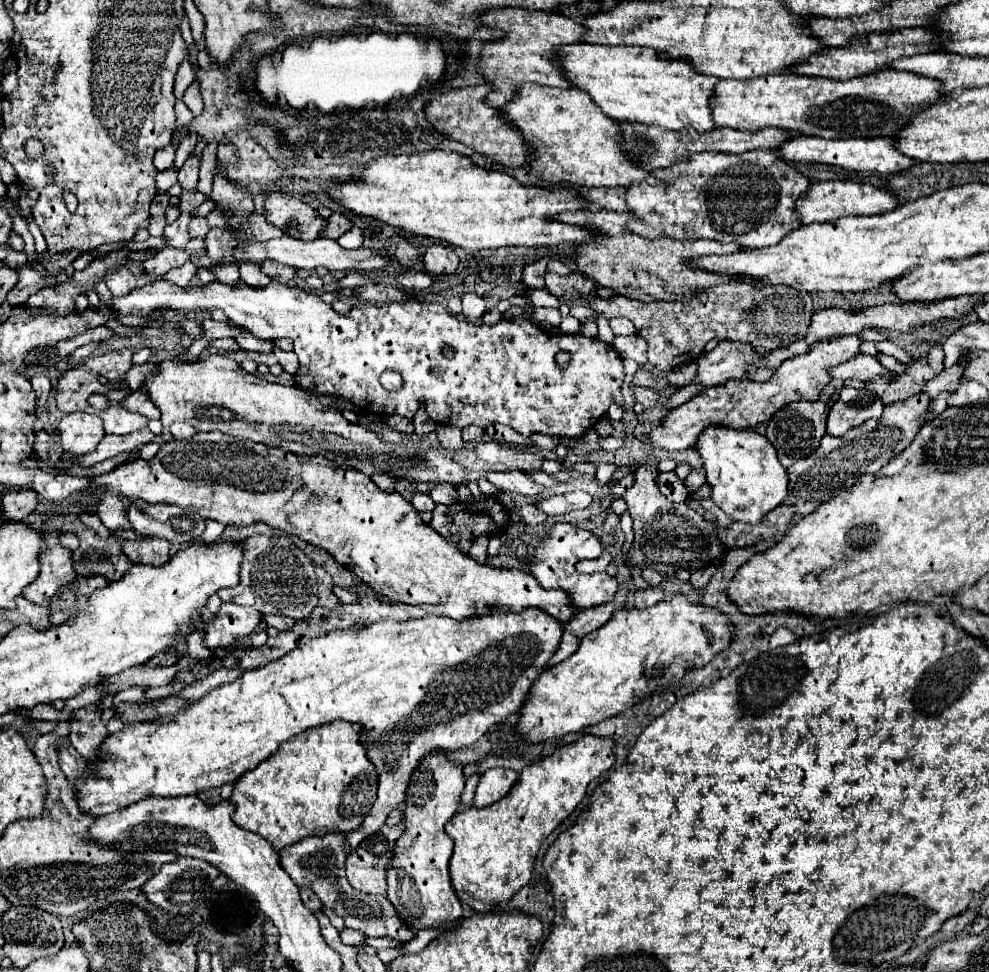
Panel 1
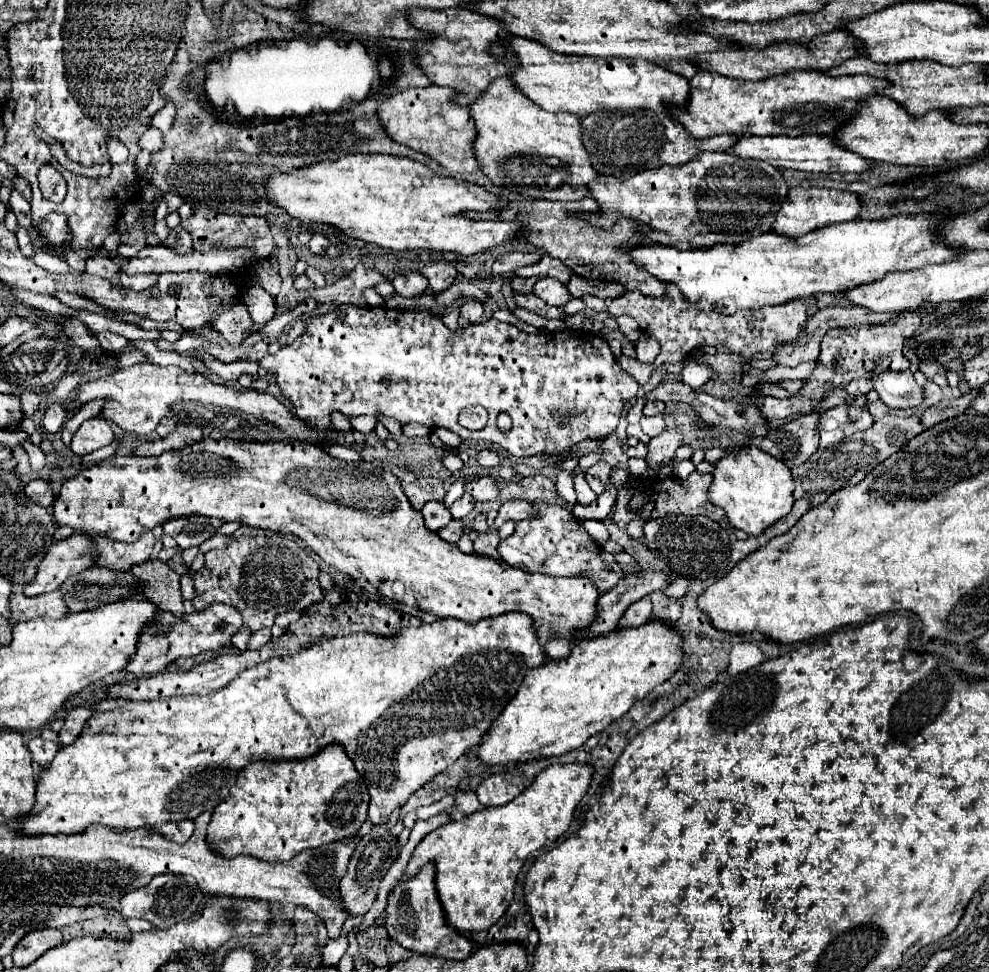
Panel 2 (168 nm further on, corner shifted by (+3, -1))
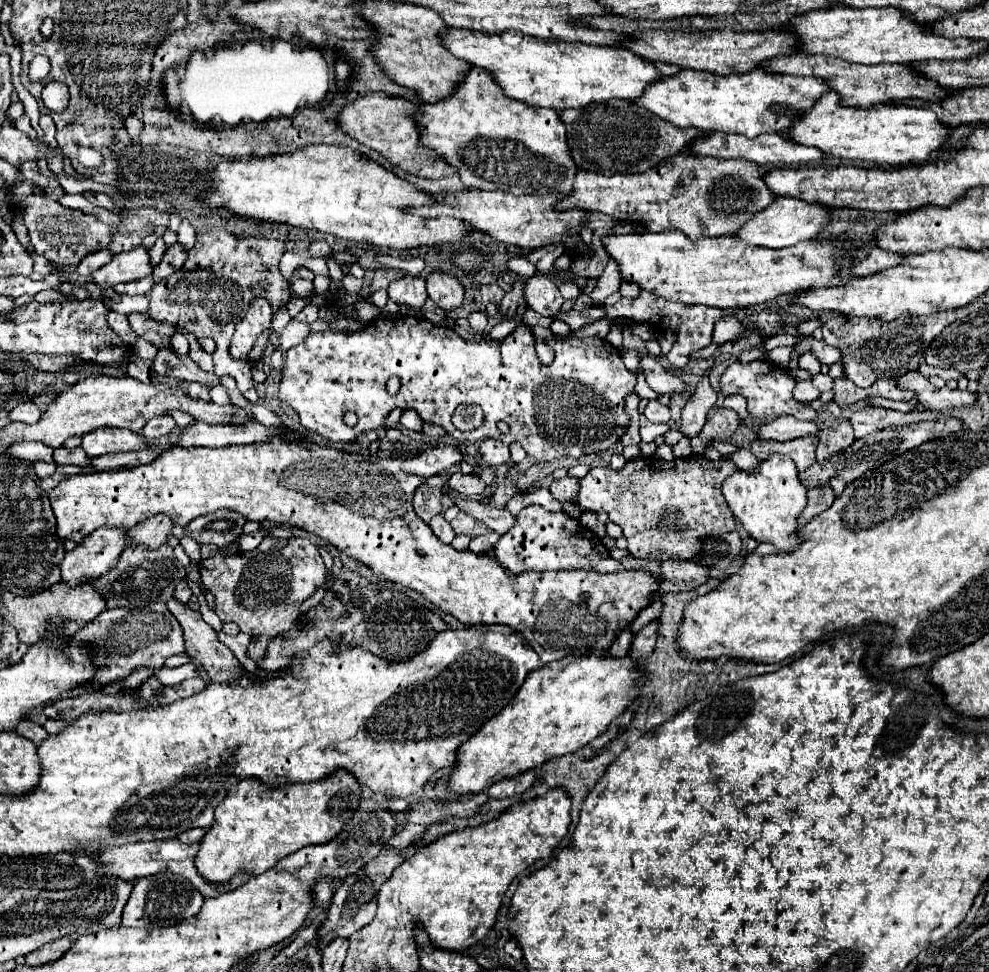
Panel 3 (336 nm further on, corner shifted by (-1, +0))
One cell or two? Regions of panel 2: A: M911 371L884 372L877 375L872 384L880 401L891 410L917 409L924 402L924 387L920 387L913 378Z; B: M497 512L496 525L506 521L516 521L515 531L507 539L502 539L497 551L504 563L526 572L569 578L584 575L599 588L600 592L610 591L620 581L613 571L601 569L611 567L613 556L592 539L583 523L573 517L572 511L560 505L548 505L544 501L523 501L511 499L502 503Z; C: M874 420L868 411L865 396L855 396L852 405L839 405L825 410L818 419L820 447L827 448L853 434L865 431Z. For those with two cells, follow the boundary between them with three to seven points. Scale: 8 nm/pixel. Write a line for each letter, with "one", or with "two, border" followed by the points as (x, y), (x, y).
A: one
B: two, border (532, 502), (531, 506), (537, 512), (536, 514), (516, 522)
C: one

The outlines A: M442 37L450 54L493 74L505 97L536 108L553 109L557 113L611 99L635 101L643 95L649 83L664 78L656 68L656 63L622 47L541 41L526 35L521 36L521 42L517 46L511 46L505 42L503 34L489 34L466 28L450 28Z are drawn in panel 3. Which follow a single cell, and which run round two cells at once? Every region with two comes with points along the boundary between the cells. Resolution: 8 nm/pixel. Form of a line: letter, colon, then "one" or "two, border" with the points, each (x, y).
A: one

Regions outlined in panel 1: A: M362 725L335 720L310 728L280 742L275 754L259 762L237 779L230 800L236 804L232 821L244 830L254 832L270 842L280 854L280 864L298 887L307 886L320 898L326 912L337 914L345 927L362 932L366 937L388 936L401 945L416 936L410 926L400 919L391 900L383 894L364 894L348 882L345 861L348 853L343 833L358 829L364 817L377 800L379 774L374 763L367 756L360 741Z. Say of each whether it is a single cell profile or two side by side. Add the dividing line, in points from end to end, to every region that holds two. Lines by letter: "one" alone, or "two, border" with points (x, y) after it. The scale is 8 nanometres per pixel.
A: two, border (341, 834), (326, 832), (319, 836), (306, 836), (279, 851)

